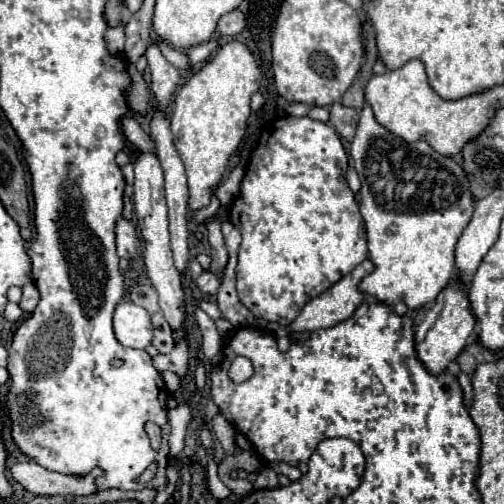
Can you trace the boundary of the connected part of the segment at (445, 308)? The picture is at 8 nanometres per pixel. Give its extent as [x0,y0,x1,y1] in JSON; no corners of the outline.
[416,277,476,373]

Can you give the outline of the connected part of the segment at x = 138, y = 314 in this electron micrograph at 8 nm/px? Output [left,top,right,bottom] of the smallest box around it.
[114,301,154,349]

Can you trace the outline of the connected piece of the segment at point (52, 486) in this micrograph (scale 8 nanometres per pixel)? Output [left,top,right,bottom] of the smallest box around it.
[12,461,104,495]

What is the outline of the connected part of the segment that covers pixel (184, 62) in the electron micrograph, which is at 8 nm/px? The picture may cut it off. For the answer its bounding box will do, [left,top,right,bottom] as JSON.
[156,41,188,71]

